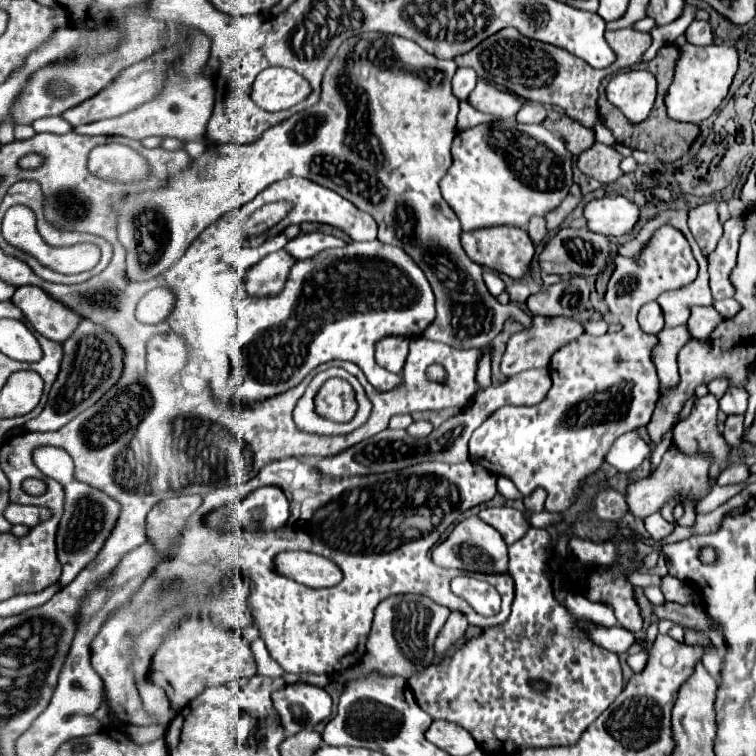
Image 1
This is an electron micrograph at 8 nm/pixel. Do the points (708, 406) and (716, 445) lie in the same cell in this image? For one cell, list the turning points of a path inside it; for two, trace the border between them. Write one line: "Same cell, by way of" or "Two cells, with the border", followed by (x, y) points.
Same cell, by way of (709, 426)

